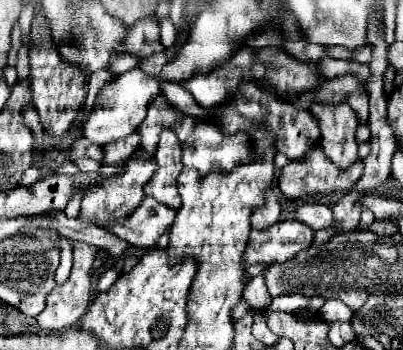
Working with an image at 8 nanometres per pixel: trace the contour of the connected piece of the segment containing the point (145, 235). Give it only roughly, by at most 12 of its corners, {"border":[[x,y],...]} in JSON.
{"border":[[145,196],[107,230],[131,248],[155,248],[175,210]]}

